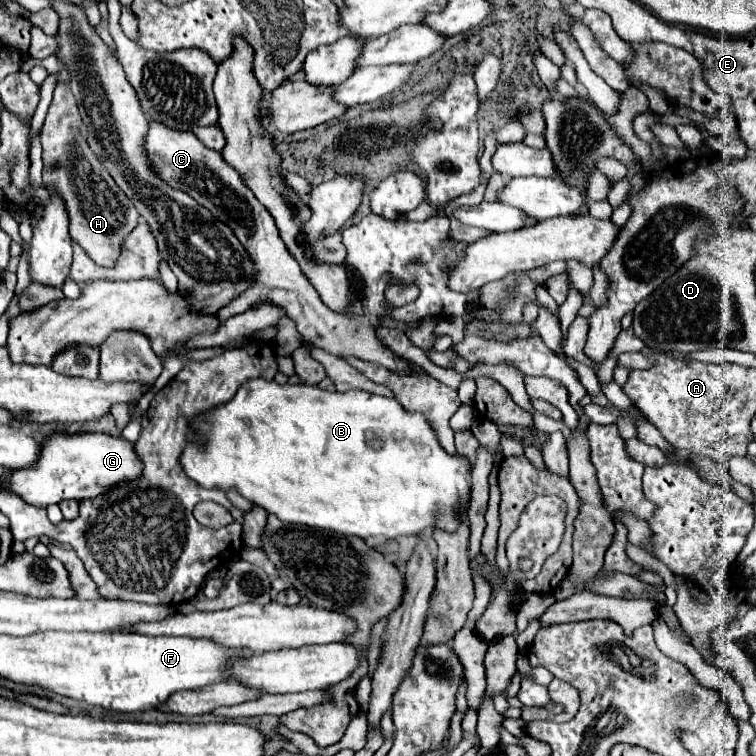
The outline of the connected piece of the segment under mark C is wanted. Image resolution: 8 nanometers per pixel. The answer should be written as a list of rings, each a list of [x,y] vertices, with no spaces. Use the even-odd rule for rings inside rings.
[[[157,121],[149,123],[145,149],[151,157],[157,175],[165,179],[171,187],[189,193],[199,205],[203,205],[213,215],[217,215],[217,219],[227,223],[237,235],[237,239],[243,243],[243,247],[249,251],[249,257],[255,261],[257,267],[255,285],[249,287],[243,295],[239,295],[233,303],[219,309],[217,311],[219,321],[229,319],[241,311],[247,311],[251,303],[257,299],[267,299],[281,305],[287,311],[287,315],[297,323],[297,331],[301,333],[301,337],[313,343],[315,347],[321,347],[337,357],[355,355],[359,359],[379,363],[395,373],[409,371],[409,365],[377,339],[377,335],[373,333],[373,325],[365,315],[363,303],[361,299],[357,299],[357,295],[353,297],[355,307],[353,315],[337,315],[335,311],[329,311],[325,303],[321,303],[321,297],[315,291],[315,287],[307,281],[307,277],[299,269],[299,263],[285,249],[273,217],[253,197],[253,193],[241,181],[239,173],[221,159],[221,153],[205,147],[191,131],[173,131]]]

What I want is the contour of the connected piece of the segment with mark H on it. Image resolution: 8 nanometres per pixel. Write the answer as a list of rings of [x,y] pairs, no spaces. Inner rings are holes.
[[[59,81],[53,93],[53,101],[51,107],[47,111],[47,119],[41,131],[41,145],[43,145],[43,181],[45,185],[55,185],[57,191],[61,193],[61,197],[67,203],[67,211],[69,211],[69,233],[73,237],[73,241],[77,241],[85,253],[99,265],[103,267],[113,267],[113,263],[117,263],[117,255],[121,253],[121,243],[125,241],[125,235],[129,235],[129,231],[133,231],[133,227],[137,227],[137,209],[133,207],[133,201],[117,187],[117,183],[111,179],[111,175],[105,171],[105,167],[101,165],[101,161],[97,161],[95,153],[89,151],[89,145],[85,141],[85,137],[81,135],[81,117],[77,111],[77,101],[73,97],[73,93],[69,91],[67,83]],[[55,161],[61,163],[61,167],[53,169]]]

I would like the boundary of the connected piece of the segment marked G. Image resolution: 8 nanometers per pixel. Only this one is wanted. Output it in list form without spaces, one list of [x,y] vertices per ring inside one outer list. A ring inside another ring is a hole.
[[[53,433],[41,447],[41,457],[35,467],[25,471],[13,471],[1,479],[1,485],[19,495],[25,503],[35,507],[47,507],[63,499],[93,499],[105,495],[129,479],[141,475],[141,459],[133,451],[133,443],[123,437],[113,437],[105,433],[79,433],[79,435],[61,435]]]

